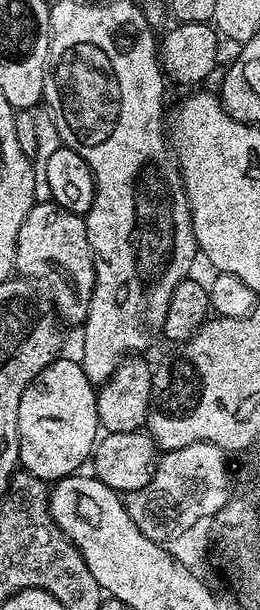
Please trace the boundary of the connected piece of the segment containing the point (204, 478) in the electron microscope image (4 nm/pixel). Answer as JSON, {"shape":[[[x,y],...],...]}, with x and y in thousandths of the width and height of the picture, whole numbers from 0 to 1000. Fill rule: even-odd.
{"shape":[[[812,725],[769,728],[723,728],[723,734],[635,739],[604,752],[592,769],[592,784],[531,805],[508,805],[481,811],[485,838],[508,846],[508,859],[569,879],[569,885],[635,892],[654,885],[677,885],[696,874],[727,874],[758,856],[808,852],[819,843],[862,838],[888,828],[892,795],[885,797],[885,764],[869,759],[873,739],[854,738]]]}

